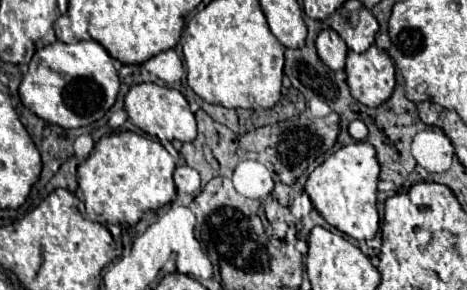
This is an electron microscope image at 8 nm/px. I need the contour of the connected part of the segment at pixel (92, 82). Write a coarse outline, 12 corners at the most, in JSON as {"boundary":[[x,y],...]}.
{"boundary":[[96,41],[50,43],[20,99],[62,129],[102,119],[120,89]]}

